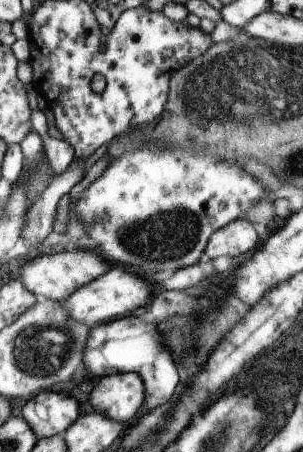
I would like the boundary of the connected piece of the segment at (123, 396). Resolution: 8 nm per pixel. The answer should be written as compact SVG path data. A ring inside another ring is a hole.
M119 372L100 378L91 391L93 409L122 425L131 423L144 406L143 379L135 372Z

